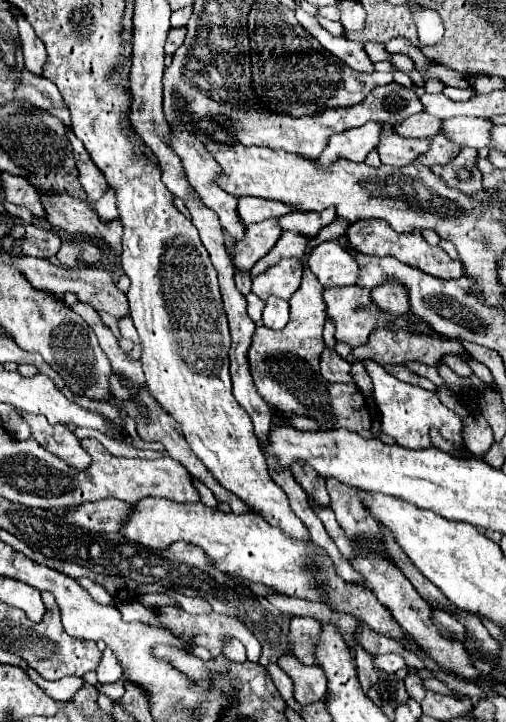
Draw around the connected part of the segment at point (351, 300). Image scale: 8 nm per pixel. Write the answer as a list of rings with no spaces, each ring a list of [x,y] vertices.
[[[351,285],[351,287],[343,287],[343,289],[325,289],[323,291],[323,301],[325,301],[325,307],[327,307],[327,317],[333,321],[335,325],[335,339],[339,343],[345,343],[349,347],[359,347],[367,341],[371,329],[377,329],[377,327],[391,327],[391,329],[405,329],[409,333],[417,333],[409,321],[407,321],[407,315],[391,321],[389,317],[385,317],[383,313],[379,313],[379,309],[375,309],[371,297],[369,297],[369,289],[363,289],[359,285]]]

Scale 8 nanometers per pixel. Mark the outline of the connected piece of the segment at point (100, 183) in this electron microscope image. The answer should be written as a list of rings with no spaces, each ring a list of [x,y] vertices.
[[[67,129],[67,137],[73,145],[73,155],[75,155],[75,163],[79,169],[79,181],[83,185],[83,189],[87,191],[87,195],[91,197],[91,201],[99,201],[105,193],[107,193],[107,181],[103,177],[103,173],[99,171],[99,167],[95,167],[95,163],[91,161],[87,149],[83,147],[83,143],[73,135],[71,129]]]

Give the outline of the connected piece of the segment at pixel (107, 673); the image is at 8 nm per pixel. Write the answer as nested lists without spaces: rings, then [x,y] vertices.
[[[109,647],[102,652],[101,663],[97,667],[97,675],[99,675],[99,683],[103,684],[113,683],[123,675],[121,663],[119,663],[119,659],[115,657],[115,653]]]

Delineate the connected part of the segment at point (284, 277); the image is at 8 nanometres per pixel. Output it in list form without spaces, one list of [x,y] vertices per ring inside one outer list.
[[[285,259],[275,267],[269,267],[253,279],[253,293],[263,301],[273,293],[277,297],[289,299],[301,285],[301,259]]]

